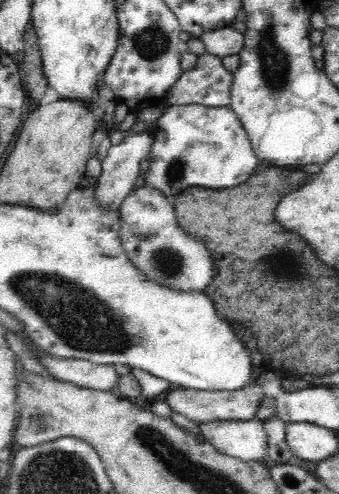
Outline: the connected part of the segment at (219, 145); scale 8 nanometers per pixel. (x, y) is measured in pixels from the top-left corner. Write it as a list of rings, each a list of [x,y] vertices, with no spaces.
[[[201,104],[167,106],[157,121],[149,168],[143,182],[170,199],[189,187],[237,187],[243,184],[261,160],[251,148],[249,135],[231,105],[207,108]]]

